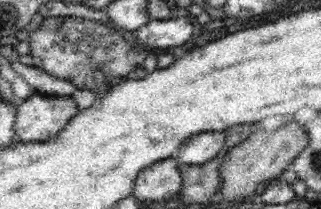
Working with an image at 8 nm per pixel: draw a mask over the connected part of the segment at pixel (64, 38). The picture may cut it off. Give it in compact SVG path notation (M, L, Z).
M47 18L40 28L30 34L30 54L33 67L43 69L52 77L73 83L77 89L93 90L100 94L108 82L143 68L147 49L133 47L106 24L83 18Z

